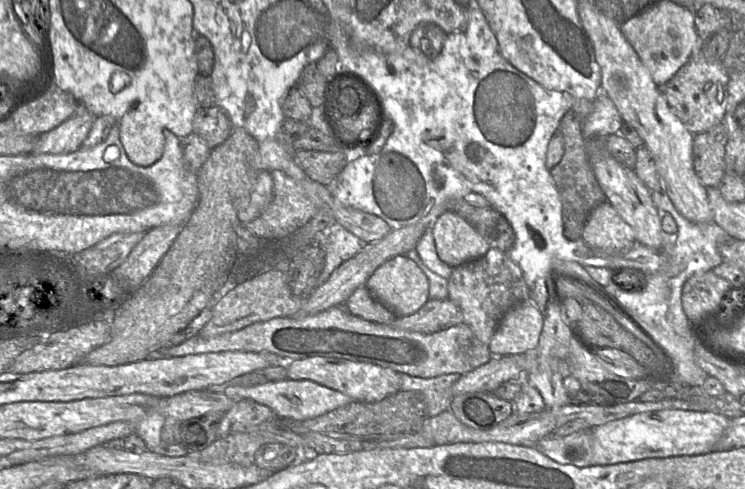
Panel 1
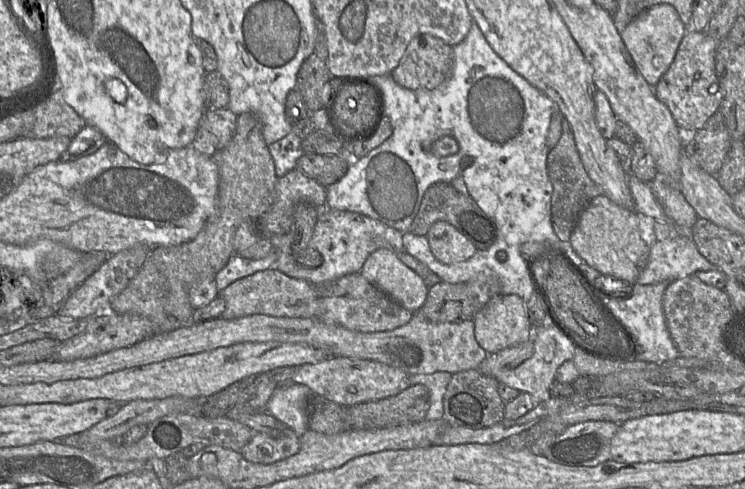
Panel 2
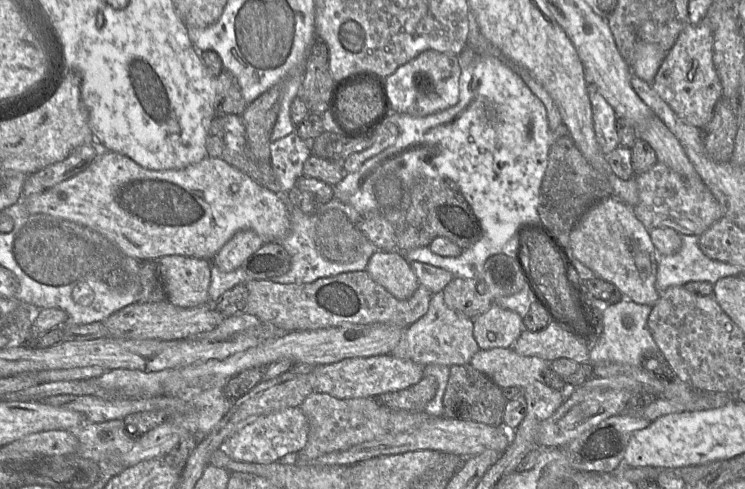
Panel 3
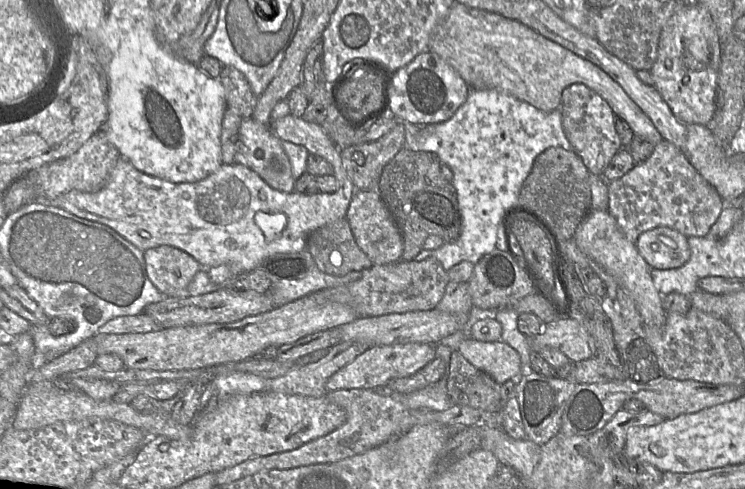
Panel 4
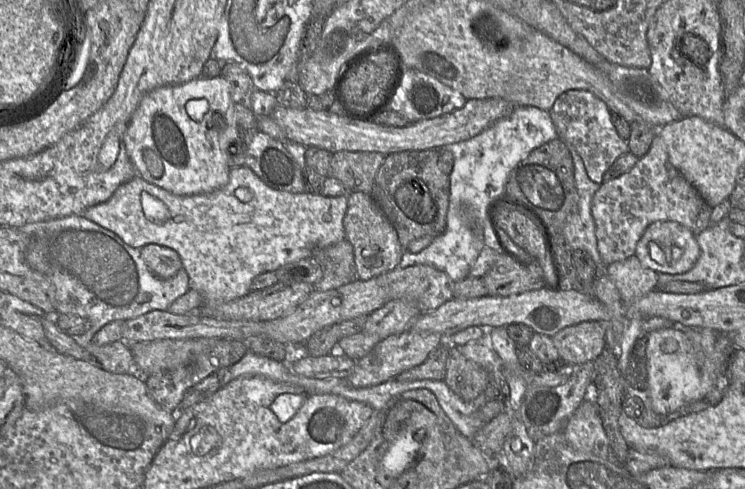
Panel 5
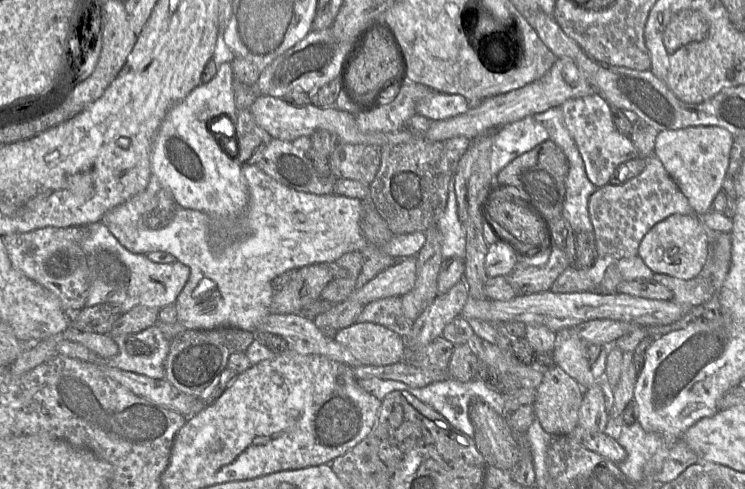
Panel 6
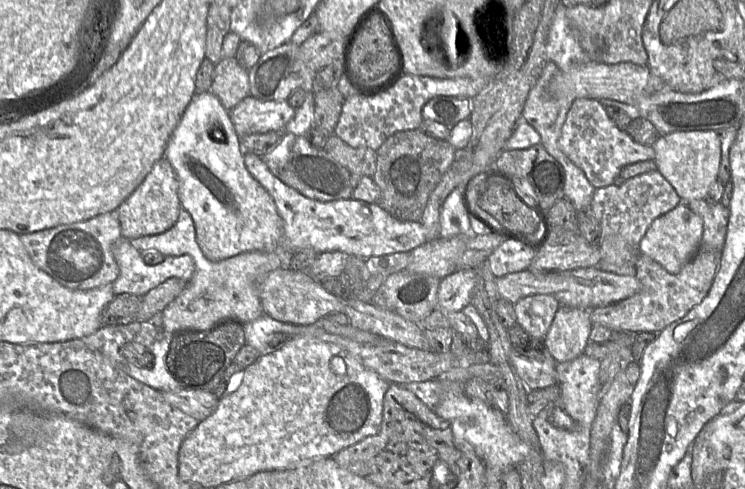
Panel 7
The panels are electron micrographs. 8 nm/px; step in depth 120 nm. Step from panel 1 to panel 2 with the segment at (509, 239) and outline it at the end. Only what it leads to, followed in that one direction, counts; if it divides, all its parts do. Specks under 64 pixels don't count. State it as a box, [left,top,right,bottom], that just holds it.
[408,181,498,250]

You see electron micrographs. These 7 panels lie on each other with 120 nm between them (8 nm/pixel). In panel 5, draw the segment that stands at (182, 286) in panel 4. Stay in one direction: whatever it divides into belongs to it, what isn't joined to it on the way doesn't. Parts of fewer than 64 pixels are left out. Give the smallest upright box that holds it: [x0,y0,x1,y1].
[140,244,183,278]

